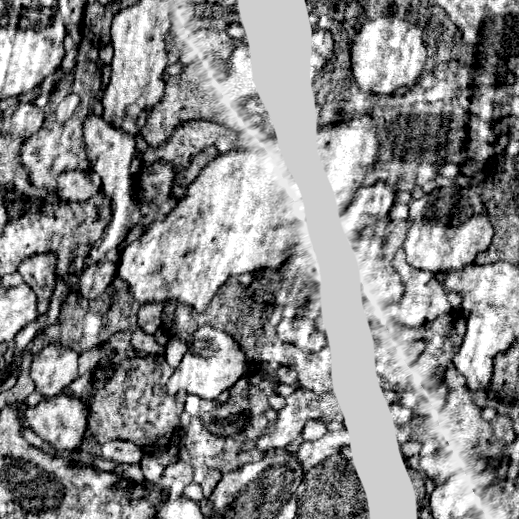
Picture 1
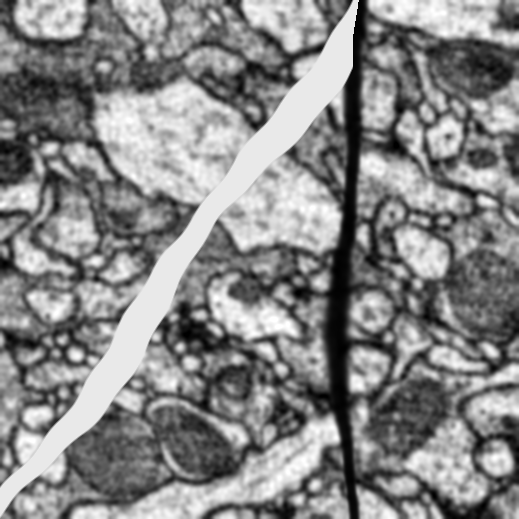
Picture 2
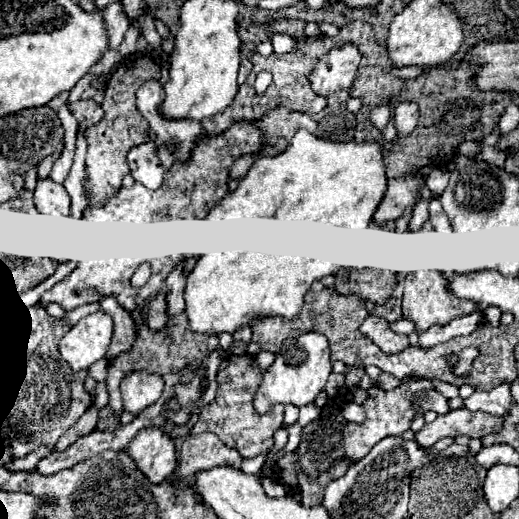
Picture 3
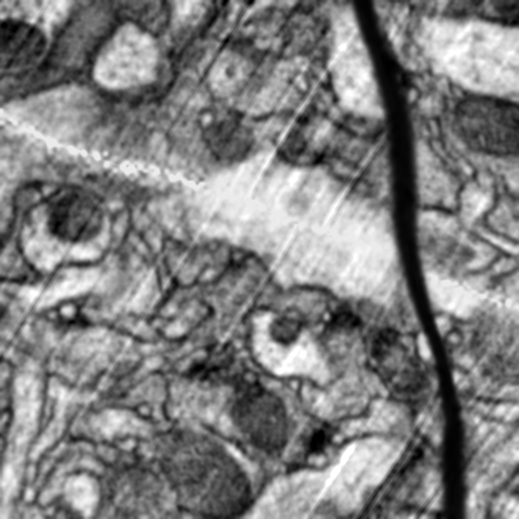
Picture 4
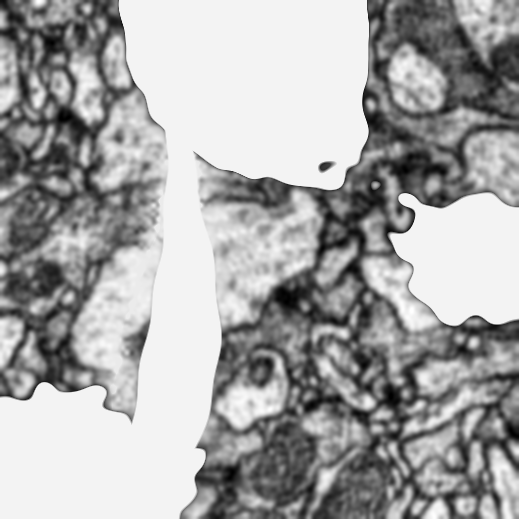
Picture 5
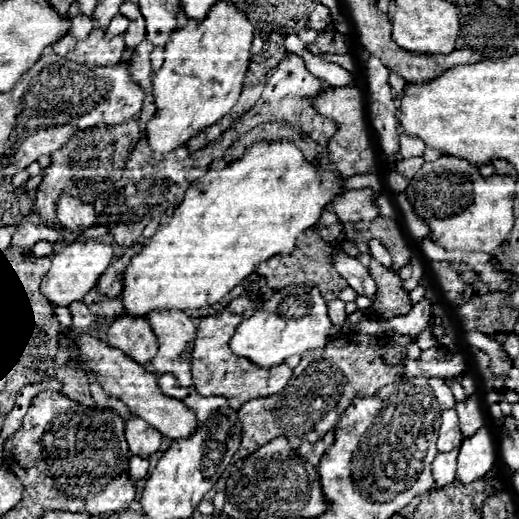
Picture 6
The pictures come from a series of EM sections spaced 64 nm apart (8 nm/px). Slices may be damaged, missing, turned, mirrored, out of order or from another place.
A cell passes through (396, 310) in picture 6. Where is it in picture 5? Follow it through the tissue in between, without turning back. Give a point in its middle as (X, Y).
(344, 359)

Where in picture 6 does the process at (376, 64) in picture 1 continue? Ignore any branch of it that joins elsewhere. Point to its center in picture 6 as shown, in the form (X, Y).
(425, 24)

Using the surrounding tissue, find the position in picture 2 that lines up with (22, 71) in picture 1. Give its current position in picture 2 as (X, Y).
(390, 8)

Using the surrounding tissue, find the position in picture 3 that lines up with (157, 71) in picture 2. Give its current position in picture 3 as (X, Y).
(327, 123)

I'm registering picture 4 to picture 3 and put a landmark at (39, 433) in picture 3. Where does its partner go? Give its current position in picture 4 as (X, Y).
(506, 376)

